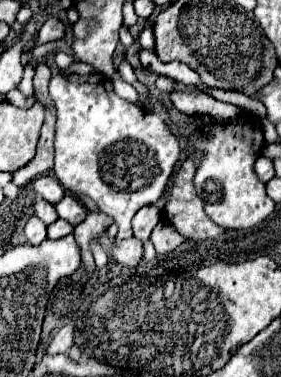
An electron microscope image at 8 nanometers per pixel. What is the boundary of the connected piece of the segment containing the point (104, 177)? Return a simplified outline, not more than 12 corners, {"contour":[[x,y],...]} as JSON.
{"contour":[[99,72],[49,82],[55,178],[133,236],[179,142]]}

